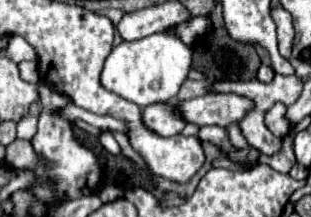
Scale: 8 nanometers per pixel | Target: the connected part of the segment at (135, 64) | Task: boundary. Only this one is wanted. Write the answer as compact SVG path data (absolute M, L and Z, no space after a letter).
M154 33L138 41L122 41L106 59L102 71L102 87L136 103L138 107L148 107L152 103L174 101L180 85L188 77L192 63L192 49L184 45L178 37L170 33Z

